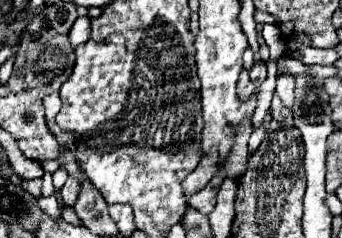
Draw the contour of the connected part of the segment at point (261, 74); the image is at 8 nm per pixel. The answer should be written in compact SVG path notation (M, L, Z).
M255 63L255 65L251 67L249 75L251 75L251 81L253 81L253 85L255 85L257 89L261 89L263 81L267 79L267 69L265 69L265 65L263 65L263 63Z

